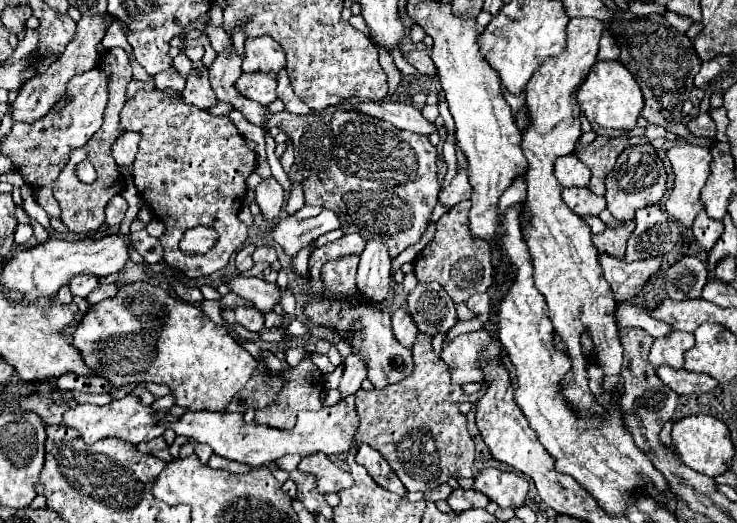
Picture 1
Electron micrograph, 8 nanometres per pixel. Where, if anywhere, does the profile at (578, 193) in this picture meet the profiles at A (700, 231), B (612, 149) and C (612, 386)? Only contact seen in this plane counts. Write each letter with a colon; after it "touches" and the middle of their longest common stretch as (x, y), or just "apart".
A: apart
B: touches (595, 192)
C: touches (569, 206)

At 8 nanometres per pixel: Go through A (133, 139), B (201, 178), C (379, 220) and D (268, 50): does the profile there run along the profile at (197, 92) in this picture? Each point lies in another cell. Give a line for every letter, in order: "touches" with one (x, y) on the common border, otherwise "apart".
A: apart
B: touches (191, 104)
C: touches (211, 85)
D: apart

